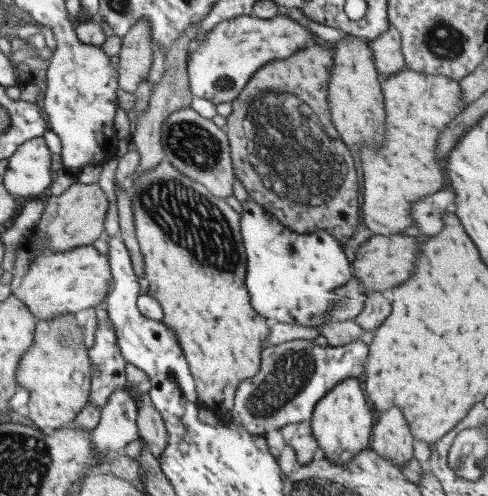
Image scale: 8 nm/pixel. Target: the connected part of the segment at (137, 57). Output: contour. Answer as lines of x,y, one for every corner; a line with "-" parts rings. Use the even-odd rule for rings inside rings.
139,19
121,38
116,66
118,89
134,93
138,84
147,78
153,52
149,33
149,23

